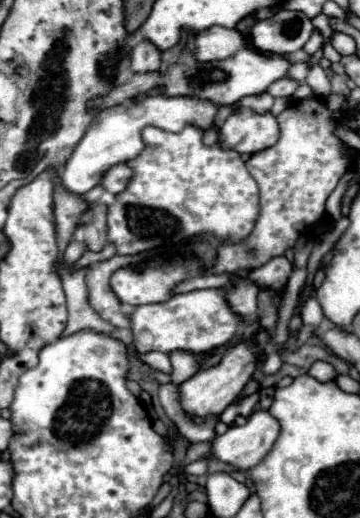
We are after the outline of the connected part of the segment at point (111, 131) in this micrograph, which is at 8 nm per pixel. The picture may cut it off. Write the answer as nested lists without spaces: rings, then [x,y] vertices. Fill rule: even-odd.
[[[147,95],[143,99],[129,101],[125,105],[109,107],[97,115],[91,129],[73,149],[73,155],[65,163],[65,169],[61,167],[59,171],[61,185],[69,193],[83,195],[91,191],[95,185],[99,185],[99,177],[103,175],[103,169],[107,169],[107,165],[125,163],[143,151],[141,141],[143,127],[153,125],[173,133],[179,133],[185,125],[199,125],[203,129],[209,129],[213,125],[217,109],[219,109],[217,105],[203,105],[203,101],[187,101],[187,97],[163,97],[163,95]]]

